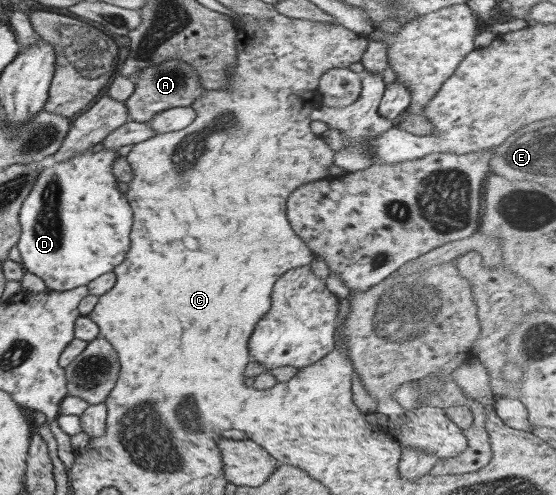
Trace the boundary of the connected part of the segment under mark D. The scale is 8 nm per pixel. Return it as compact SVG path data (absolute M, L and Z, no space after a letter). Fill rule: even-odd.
M134 145L119 147L117 150L82 152L65 162L46 166L38 173L18 213L21 235L17 247L26 271L42 278L47 290L64 292L74 287L87 286L102 274L114 270L126 258L130 250L130 230L134 216L125 194L118 189L120 180L114 175L114 166L117 159L127 157L132 148Z

